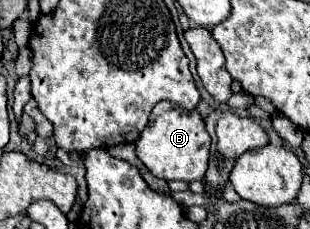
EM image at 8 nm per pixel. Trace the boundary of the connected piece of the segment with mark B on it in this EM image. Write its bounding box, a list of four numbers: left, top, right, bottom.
[135,101,209,181]

